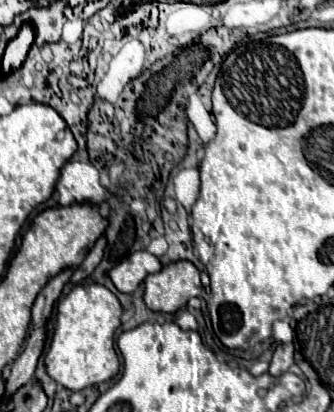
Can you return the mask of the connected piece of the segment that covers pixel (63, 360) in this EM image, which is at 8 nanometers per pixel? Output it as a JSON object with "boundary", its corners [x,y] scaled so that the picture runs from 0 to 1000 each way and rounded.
{"boundary":[[[293,687],[228,692],[174,731],[162,813],[138,857],[138,905],[204,949],[335,920],[353,905],[353,862],[341,852],[341,808],[359,794],[365,745],[335,706]]]}

